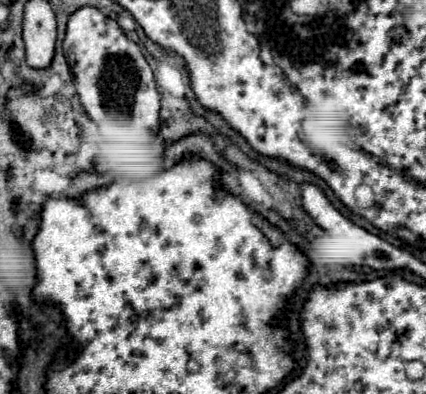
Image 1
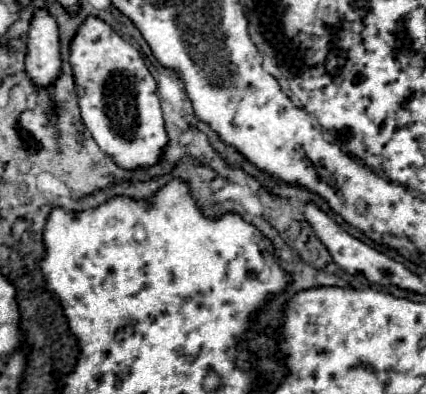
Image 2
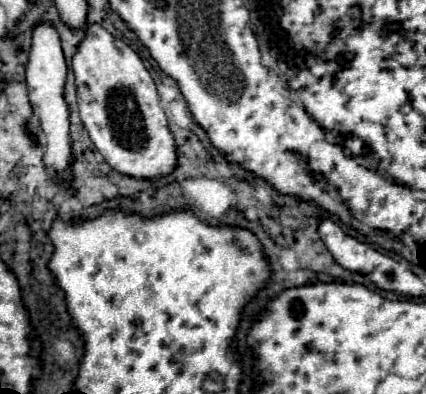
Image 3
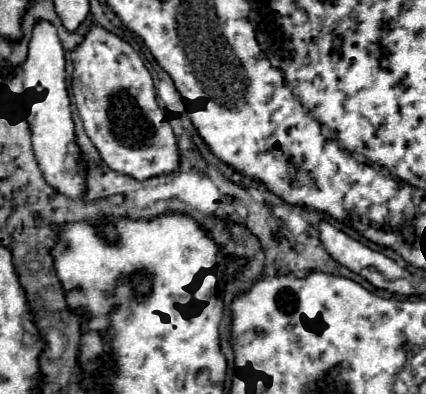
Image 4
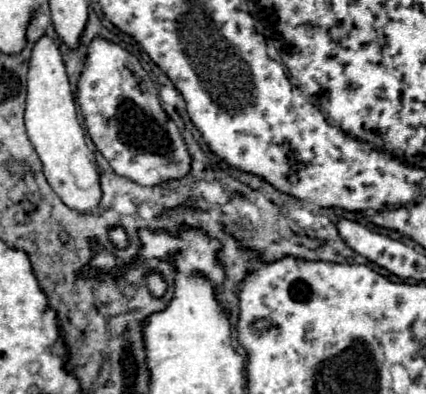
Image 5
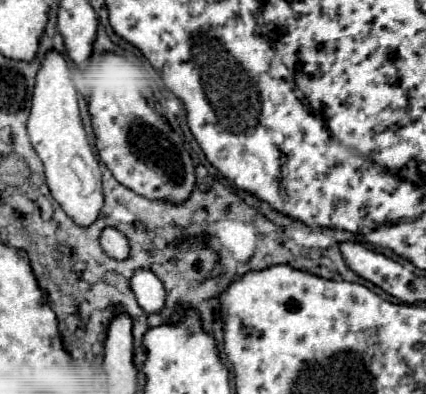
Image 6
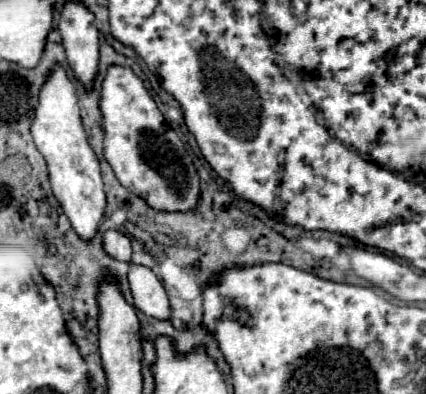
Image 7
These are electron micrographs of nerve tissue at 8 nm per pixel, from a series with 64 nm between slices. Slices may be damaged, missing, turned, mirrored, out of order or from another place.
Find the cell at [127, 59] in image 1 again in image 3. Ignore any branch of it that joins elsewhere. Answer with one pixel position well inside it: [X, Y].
[119, 104]

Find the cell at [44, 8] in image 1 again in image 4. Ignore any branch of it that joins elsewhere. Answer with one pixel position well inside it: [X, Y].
[52, 128]

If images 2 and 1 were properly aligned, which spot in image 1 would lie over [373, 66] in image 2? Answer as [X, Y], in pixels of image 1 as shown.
[371, 54]

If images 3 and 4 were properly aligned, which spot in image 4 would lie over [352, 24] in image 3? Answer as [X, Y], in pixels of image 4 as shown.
[349, 19]

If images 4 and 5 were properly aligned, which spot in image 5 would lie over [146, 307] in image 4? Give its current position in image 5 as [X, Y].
[162, 308]

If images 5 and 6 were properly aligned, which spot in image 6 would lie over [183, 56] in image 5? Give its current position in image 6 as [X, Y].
[188, 66]

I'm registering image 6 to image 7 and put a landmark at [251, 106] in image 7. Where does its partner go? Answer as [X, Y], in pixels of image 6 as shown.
[251, 106]

